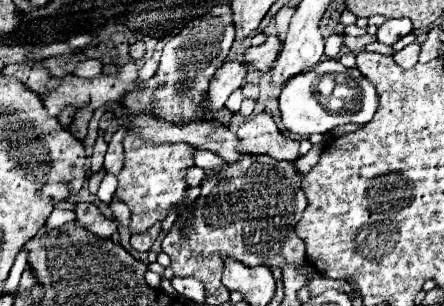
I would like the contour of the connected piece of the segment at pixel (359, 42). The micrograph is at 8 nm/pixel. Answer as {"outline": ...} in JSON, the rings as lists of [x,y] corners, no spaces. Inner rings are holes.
{"outline":[[[368,33],[361,37],[348,36],[348,38],[346,38],[346,46],[352,53],[358,53],[374,41],[376,41],[376,36]]]}

